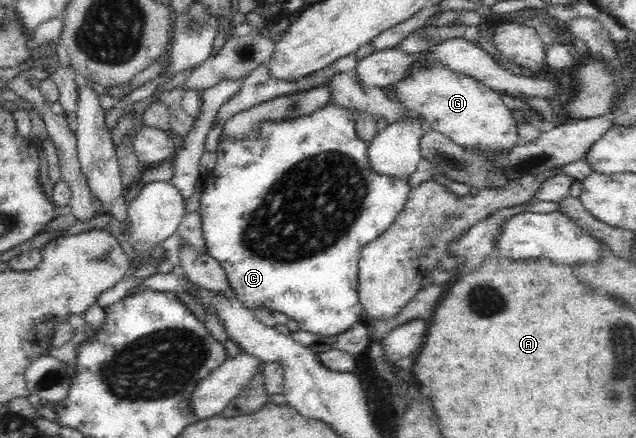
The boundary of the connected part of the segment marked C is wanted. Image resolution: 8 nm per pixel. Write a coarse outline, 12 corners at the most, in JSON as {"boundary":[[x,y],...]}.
{"boundary":[[328,102],[218,143],[198,209],[245,307],[337,335],[410,177]]}

